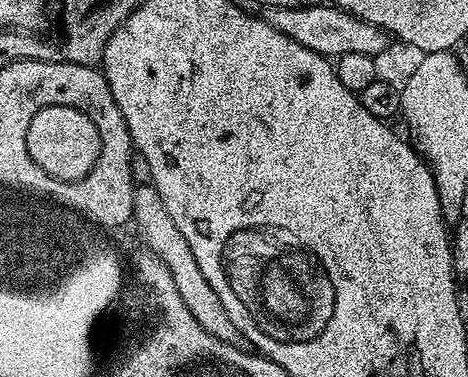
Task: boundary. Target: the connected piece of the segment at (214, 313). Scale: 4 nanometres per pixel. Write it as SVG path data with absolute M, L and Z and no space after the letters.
M153 184L135 185L134 187L134 216L133 225L138 225L138 230L142 233L145 249L154 253L156 258L172 272L172 280L176 280L176 292L184 300L188 312L200 320L200 326L212 332L225 342L237 343L240 335L236 324L228 318L228 312L224 310L224 304L220 304L220 296L212 292L212 284L204 280L204 272L200 272L200 264L196 264L196 256L192 254L192 248L188 248L188 240L184 240L182 230L176 228L176 223L172 221L172 216L168 216L168 208L164 208L164 200L160 200L160 192Z

